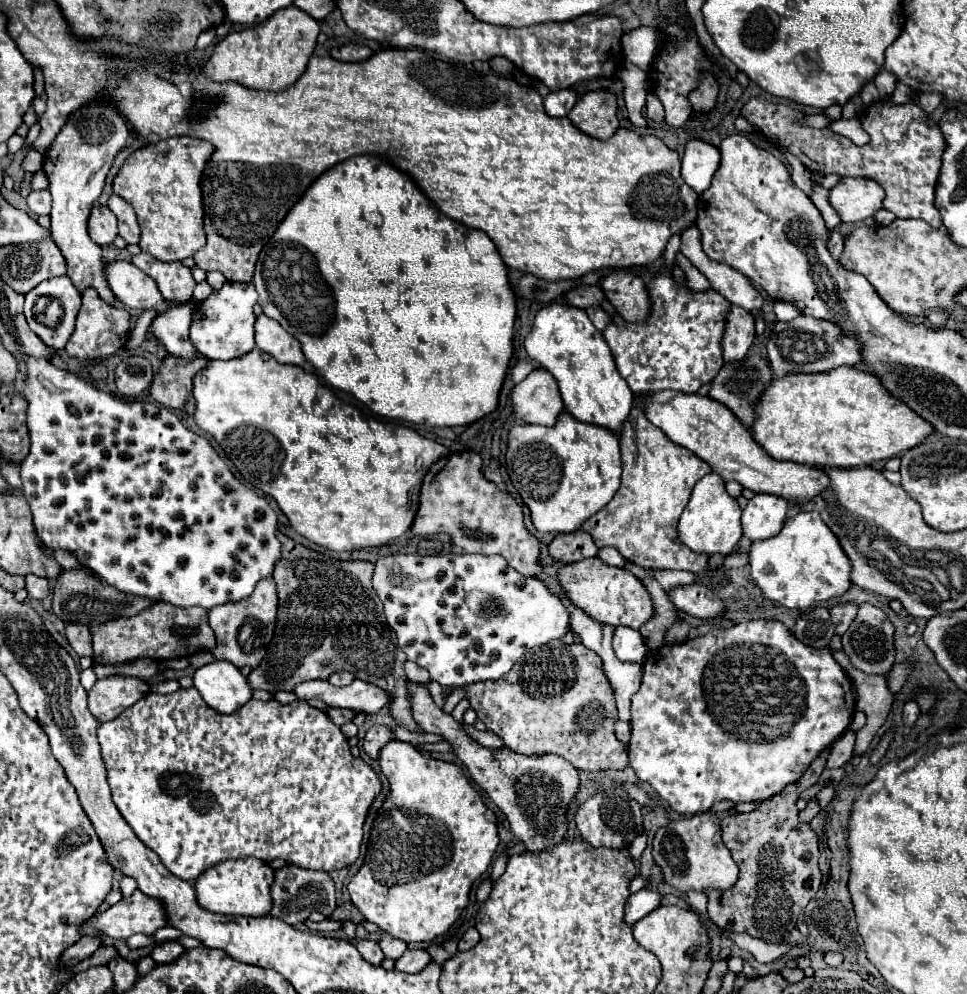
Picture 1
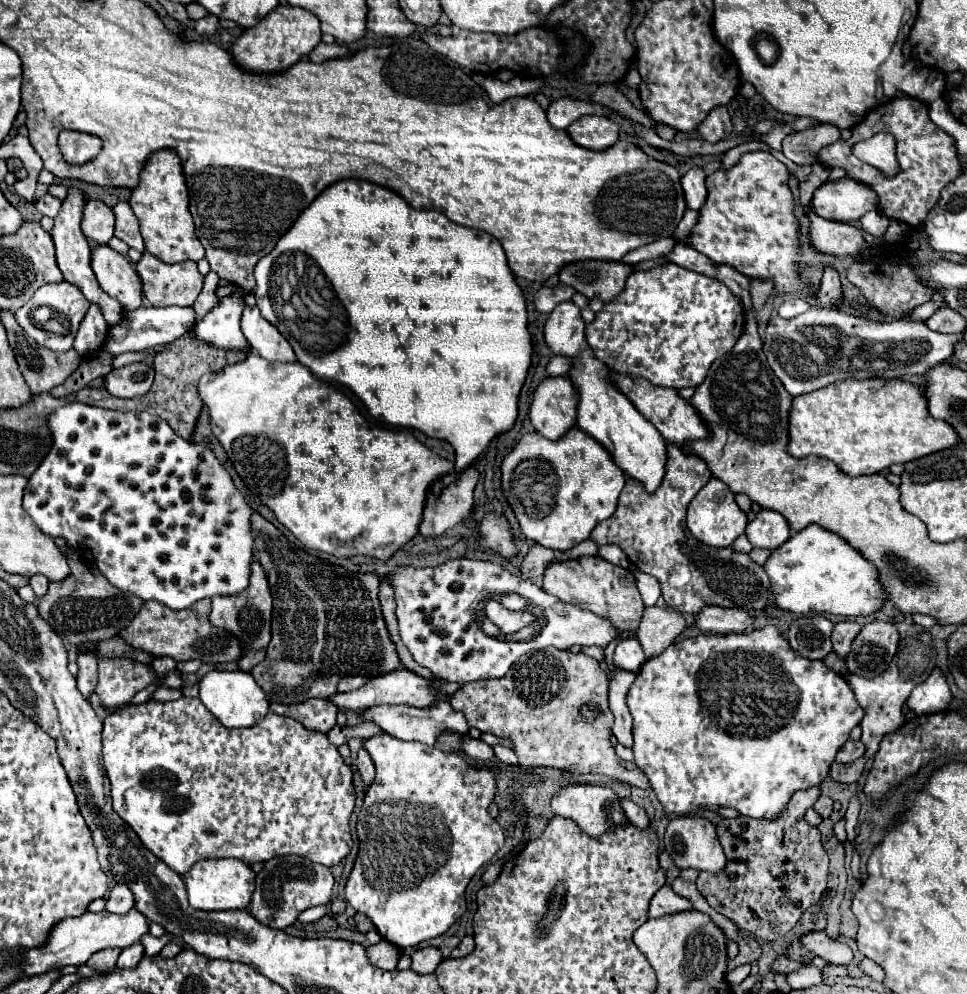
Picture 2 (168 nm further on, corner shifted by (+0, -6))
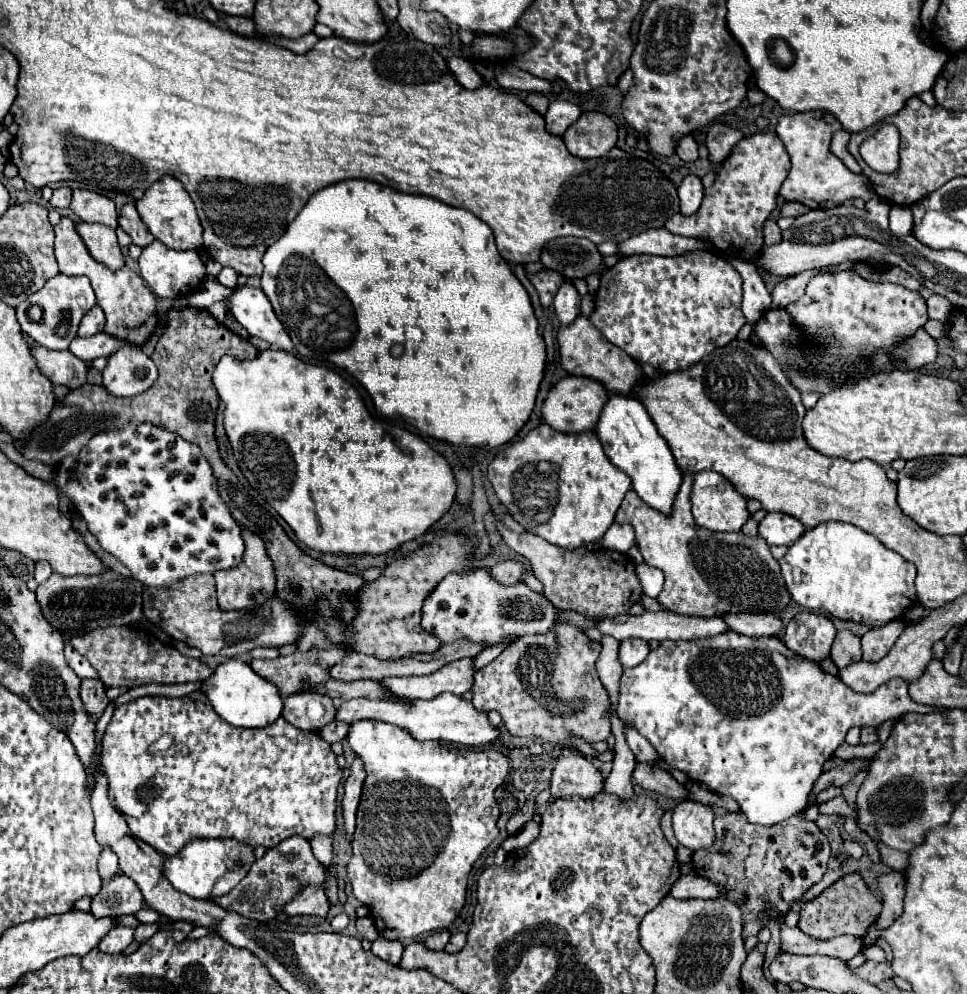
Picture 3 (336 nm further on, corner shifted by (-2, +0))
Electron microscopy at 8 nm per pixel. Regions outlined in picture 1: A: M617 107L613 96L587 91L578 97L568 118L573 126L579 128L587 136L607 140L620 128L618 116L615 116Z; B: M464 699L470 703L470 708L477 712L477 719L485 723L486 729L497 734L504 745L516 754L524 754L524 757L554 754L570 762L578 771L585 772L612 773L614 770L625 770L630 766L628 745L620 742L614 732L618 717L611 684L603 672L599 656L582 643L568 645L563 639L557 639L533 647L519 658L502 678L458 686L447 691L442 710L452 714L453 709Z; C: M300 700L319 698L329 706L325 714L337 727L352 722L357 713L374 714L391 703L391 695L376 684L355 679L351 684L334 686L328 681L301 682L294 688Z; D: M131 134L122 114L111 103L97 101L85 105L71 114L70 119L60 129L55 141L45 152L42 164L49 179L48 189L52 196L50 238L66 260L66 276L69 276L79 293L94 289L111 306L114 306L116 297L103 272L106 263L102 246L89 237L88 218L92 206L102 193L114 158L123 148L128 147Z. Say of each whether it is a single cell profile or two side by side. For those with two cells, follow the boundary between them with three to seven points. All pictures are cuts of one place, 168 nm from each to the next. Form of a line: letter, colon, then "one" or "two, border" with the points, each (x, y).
A: one
B: one
C: two, border (329, 708), (346, 708), (356, 713)
D: one

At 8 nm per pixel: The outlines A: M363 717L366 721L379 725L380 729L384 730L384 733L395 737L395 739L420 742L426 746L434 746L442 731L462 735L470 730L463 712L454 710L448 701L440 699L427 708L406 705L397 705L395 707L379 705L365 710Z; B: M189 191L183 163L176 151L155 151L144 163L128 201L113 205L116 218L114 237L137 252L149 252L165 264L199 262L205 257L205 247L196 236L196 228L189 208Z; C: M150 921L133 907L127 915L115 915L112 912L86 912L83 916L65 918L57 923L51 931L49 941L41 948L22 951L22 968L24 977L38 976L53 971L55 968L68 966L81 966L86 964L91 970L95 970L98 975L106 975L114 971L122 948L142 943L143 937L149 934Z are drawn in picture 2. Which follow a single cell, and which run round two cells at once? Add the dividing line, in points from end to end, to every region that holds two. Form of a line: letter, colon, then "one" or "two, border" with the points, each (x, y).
A: one
B: two, border (128, 201), (130, 209), (137, 218), (139, 233), (145, 250)
C: two, border (120, 949), (117, 947), (107, 947), (96, 951), (86, 963)

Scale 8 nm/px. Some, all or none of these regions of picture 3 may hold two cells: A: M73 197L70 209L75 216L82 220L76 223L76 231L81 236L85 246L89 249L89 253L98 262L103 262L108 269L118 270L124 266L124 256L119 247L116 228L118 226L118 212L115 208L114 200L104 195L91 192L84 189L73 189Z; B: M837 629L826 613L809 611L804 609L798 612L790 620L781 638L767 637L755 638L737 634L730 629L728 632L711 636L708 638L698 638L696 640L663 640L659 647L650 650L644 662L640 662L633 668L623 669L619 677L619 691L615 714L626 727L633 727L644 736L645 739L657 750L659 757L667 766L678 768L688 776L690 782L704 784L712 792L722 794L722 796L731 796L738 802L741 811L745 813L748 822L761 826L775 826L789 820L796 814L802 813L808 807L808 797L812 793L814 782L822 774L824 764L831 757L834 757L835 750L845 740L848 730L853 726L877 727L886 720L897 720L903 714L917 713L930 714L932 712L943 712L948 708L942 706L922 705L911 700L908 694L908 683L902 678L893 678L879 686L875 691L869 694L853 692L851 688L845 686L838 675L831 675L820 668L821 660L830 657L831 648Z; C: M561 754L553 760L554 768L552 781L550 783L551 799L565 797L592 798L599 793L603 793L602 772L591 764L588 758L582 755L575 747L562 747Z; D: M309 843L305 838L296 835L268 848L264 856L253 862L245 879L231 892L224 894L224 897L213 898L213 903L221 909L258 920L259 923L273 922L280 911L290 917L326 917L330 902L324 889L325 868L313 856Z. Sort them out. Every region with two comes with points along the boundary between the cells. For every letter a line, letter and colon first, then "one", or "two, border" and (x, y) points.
A: two, border (81, 221), (98, 222), (115, 229)
B: two, border (781, 638), (789, 649), (817, 663)
C: one
D: two, border (323, 885), (305, 885), (282, 910)

